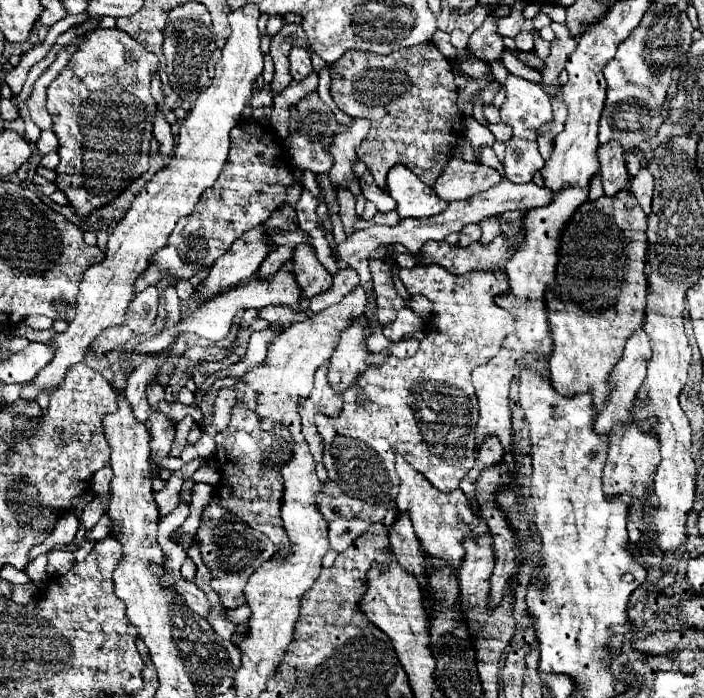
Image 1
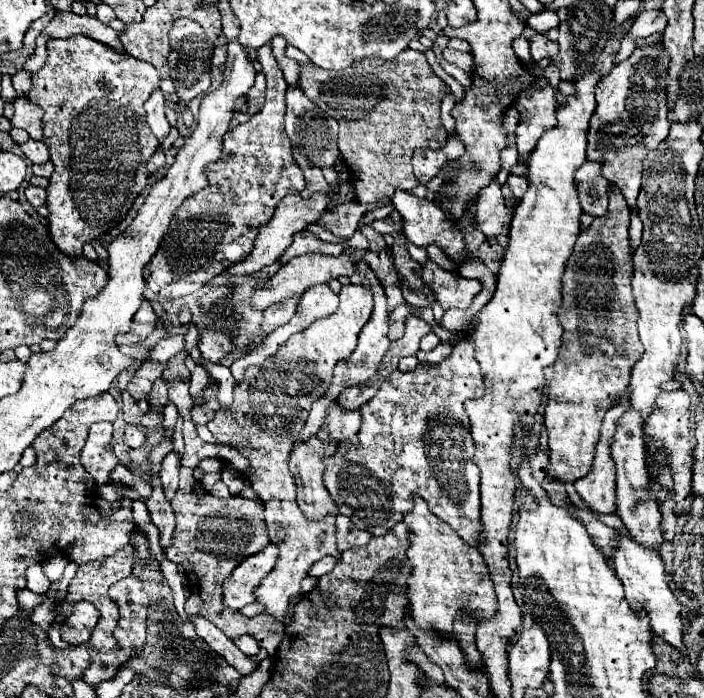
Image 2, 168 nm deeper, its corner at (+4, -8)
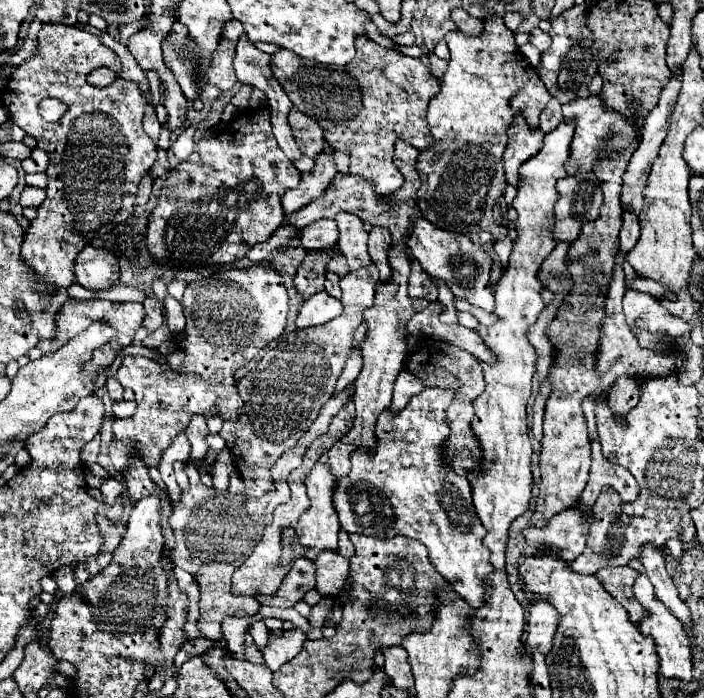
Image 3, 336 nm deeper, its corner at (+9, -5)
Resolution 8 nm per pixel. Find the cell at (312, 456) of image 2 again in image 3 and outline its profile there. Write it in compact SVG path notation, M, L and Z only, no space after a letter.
M316 463L316 467L310 471L310 475L304 481L306 489L308 489L308 497L310 497L310 509L304 513L304 517L300 517L300 523L296 525L296 533L298 539L306 549L306 559L316 561L316 557L330 549L330 551L338 551L338 531L340 531L340 523L338 523L338 513L332 505L332 473L328 473L328 467L324 467L324 463Z

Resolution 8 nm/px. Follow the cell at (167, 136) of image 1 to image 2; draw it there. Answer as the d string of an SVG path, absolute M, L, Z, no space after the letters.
M155 90L151 94L151 98L145 102L145 112L147 112L147 124L151 128L151 132L155 134L155 138L159 142L165 140L165 136L169 136L169 122L165 118L165 98L161 94L161 90Z

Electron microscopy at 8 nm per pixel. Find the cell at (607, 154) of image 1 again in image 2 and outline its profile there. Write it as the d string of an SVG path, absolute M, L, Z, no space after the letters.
M587 160L577 170L577 186L581 186L583 212L589 212L593 216L603 216L607 212L609 180L601 176L601 164Z

